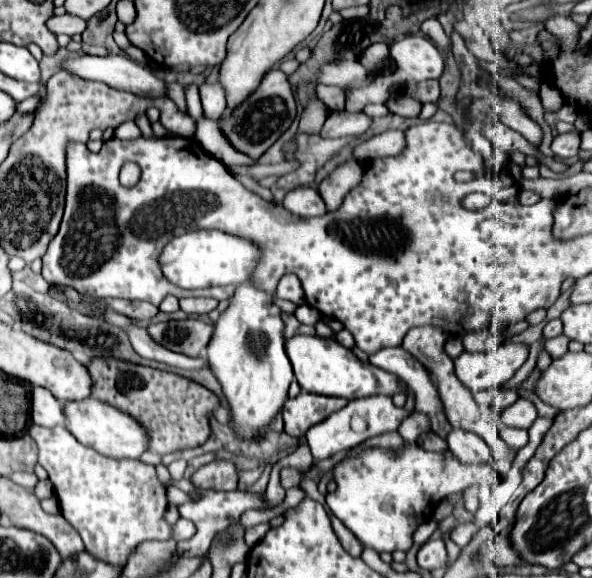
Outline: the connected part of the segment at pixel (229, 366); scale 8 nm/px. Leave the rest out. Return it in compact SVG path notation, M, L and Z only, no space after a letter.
M198 229L174 237L158 257L164 277L182 289L234 285L230 305L214 325L208 361L230 401L234 429L240 437L256 437L266 429L282 409L294 379L292 363L286 355L282 309L276 305L274 293L256 287L252 281L260 257L262 249L254 241L216 229Z

